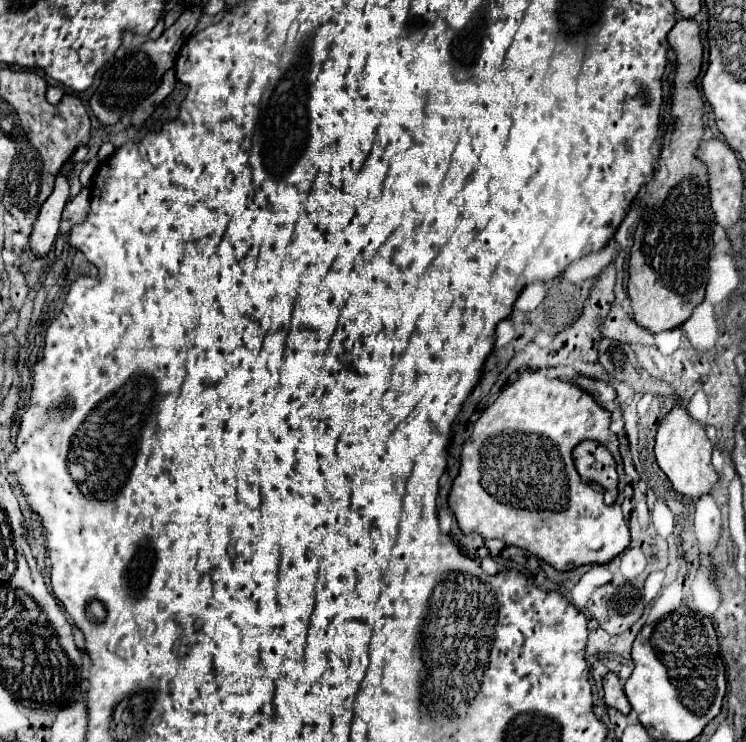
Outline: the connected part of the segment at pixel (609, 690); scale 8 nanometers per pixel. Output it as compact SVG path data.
M608 673L604 677L604 703L608 707L614 707L616 711L620 711L624 715L628 715L630 709L632 709L628 697L624 693L624 687L620 685L620 679L618 679L616 673Z

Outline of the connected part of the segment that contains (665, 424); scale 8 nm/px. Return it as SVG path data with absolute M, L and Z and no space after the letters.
M676 405L660 423L658 433L656 433L656 461L660 465L660 469L666 473L666 477L670 479L672 487L692 499L698 499L706 493L710 493L710 489L714 487L714 483L718 481L718 473L714 471L714 465L710 461L712 455L712 443L706 437L704 425L700 425L698 421L690 419L688 411L680 405Z

